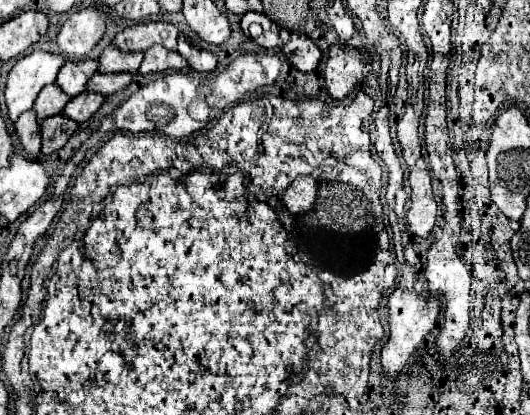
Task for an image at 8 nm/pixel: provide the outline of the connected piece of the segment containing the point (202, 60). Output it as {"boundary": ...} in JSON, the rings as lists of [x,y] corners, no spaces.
{"boundary":[[[180,34],[180,38],[178,38],[178,52],[188,60],[190,68],[196,72],[212,72],[218,64],[218,58],[212,52],[192,46],[188,42],[188,36],[184,36],[184,34]]]}

